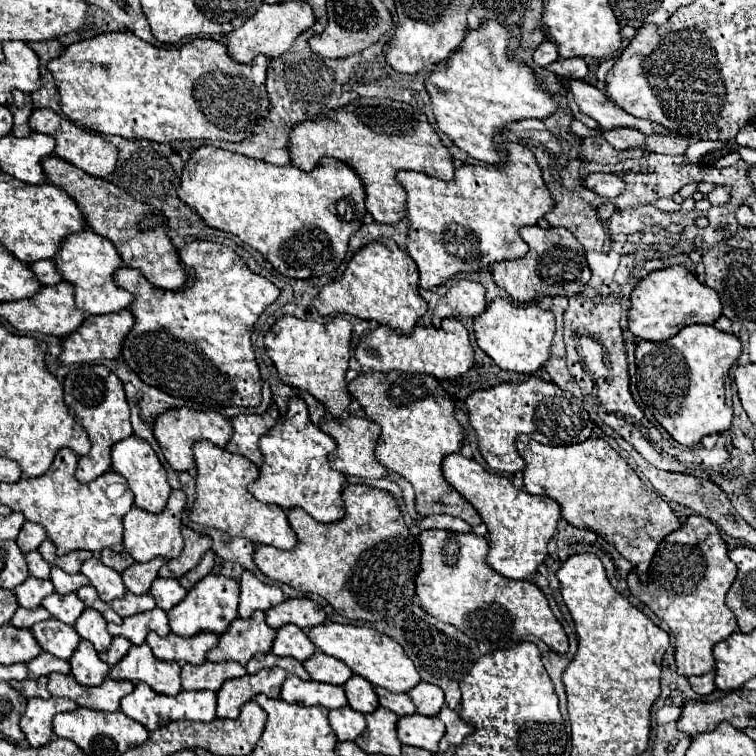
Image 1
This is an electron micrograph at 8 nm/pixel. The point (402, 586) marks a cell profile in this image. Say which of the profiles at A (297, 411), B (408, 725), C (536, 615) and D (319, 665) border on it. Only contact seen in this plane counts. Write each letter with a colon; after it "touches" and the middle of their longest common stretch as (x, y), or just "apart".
A: touches (321, 521)
B: apart
C: touches (417, 569)
D: apart

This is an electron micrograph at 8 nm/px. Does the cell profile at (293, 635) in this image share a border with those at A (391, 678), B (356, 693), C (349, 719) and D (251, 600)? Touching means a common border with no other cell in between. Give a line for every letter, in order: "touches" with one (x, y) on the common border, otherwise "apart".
A: touches (310, 640)
B: apart
C: apart
D: apart

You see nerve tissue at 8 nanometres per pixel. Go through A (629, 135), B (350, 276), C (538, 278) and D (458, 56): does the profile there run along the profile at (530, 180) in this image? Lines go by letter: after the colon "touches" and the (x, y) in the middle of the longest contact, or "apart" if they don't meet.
A: apart
B: touches (416, 266)
C: touches (523, 240)
D: touches (491, 164)

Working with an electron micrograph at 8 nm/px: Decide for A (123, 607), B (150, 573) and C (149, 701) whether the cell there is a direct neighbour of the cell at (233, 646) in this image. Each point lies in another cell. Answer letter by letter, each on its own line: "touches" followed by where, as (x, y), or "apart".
A: apart
B: apart
C: apart

